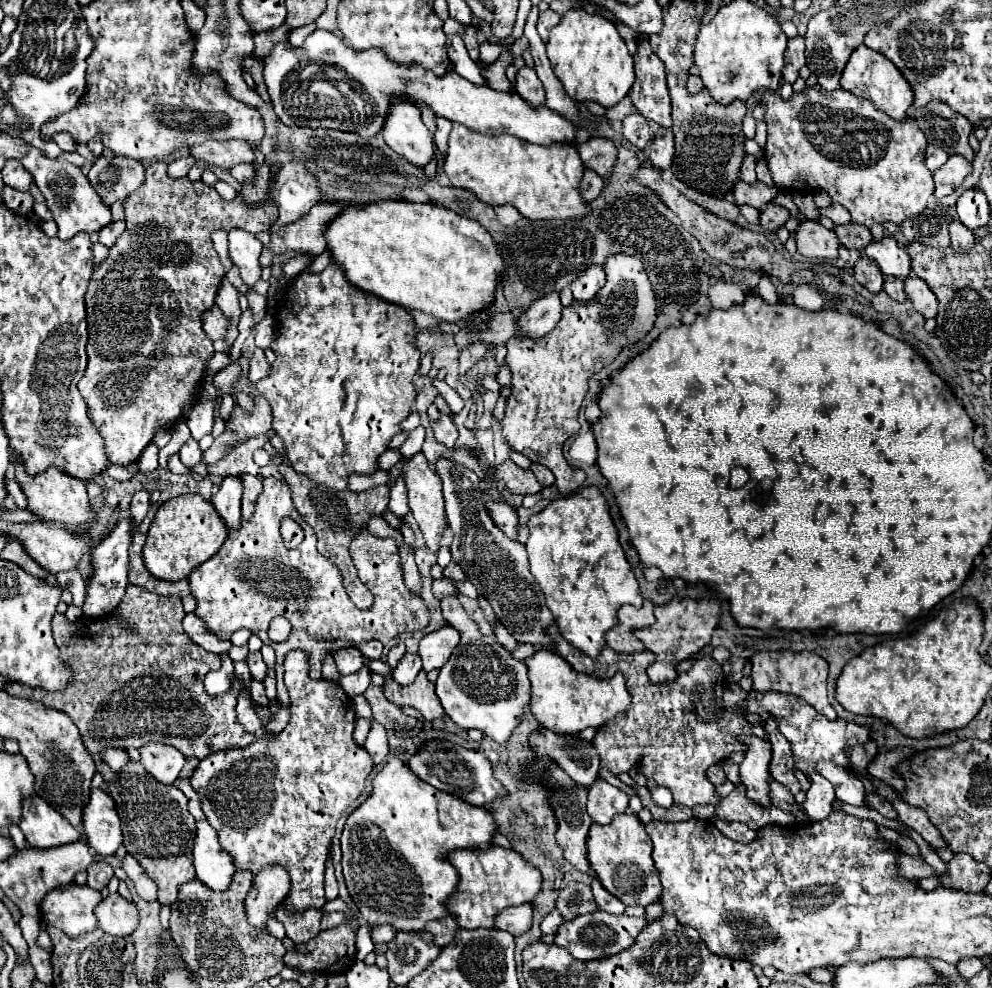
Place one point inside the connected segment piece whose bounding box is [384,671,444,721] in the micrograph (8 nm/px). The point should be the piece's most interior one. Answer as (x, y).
(420, 694)

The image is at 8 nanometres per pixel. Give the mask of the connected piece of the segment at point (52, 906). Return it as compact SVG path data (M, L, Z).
M72 885L60 891L50 891L40 907L50 925L74 939L98 929L98 919L94 915L98 901L102 901L100 891L88 885Z

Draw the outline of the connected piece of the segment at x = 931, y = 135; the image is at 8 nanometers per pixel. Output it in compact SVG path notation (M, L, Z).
M934 99L922 109L914 111L914 117L918 121L918 127L924 131L928 143L938 145L948 155L962 155L968 161L974 159L974 151L968 145L968 135L974 127L948 103Z

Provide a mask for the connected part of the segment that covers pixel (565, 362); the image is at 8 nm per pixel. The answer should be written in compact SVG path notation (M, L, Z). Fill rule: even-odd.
M626 253L610 255L604 265L604 271L606 271L608 279L606 279L606 285L602 287L602 291L590 303L582 303L582 309L578 309L578 303L564 307L564 315L554 331L550 331L548 335L544 335L540 339L520 337L520 335L514 335L512 339L508 339L508 367L512 371L512 393L506 401L502 433L506 437L506 443L514 451L526 455L534 463L546 465L554 473L556 487L562 495L570 495L570 493L578 491L586 479L582 469L570 467L566 463L562 449L564 449L564 441L568 441L580 429L580 423L576 421L576 417L578 417L582 399L588 391L590 375L594 375L602 367L610 365L622 347L632 345L638 339L642 339L656 321L654 291L652 291L648 275L644 271L644 265L636 257L626 255Z

